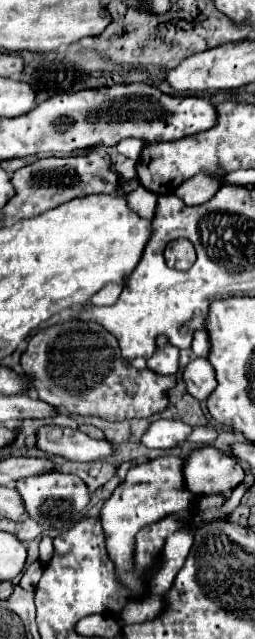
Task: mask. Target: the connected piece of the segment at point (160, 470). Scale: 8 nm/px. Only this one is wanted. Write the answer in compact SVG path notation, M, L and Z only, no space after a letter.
M175 454L159 456L151 462L137 464L129 470L127 478L115 488L115 492L103 504L101 514L99 514L103 532L105 532L107 554L111 562L115 564L115 574L119 578L119 584L137 592L145 588L141 578L135 574L135 534L143 526L151 522L159 522L161 518L167 518L169 514L191 510L195 502L197 498L183 486L183 458Z

